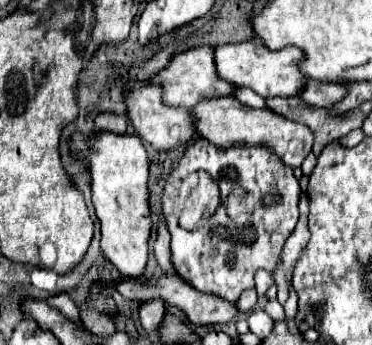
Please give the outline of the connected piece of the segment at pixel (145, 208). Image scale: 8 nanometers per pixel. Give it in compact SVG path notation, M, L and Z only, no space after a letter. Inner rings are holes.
M80 133L72 135L72 149L76 155L86 155L92 175L92 203L96 217L102 225L102 253L118 269L124 279L142 279L148 263L148 241L152 231L152 213L150 213L150 191L148 191L148 171L150 159L148 153L136 135L116 135L116 133L98 133L92 139L84 139Z

